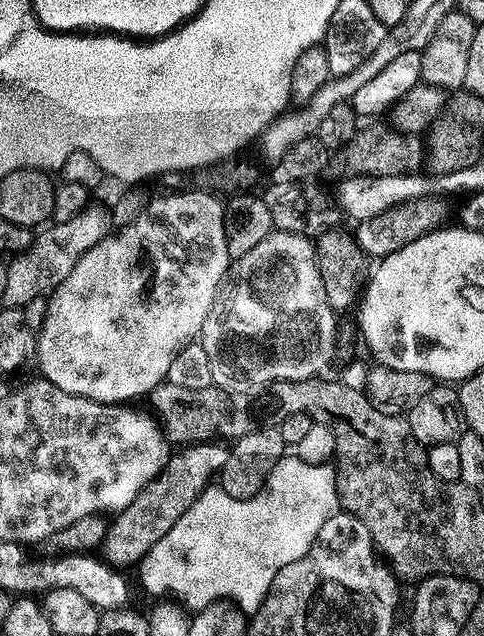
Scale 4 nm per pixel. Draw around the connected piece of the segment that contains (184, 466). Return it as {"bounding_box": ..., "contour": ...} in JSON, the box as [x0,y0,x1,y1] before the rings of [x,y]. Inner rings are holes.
{"bounding_box":[104,442,229,570],"contour":[[[221,442],[190,444],[174,451],[160,474],[122,512],[112,517],[105,530],[104,562],[117,570],[125,570],[128,564],[140,564],[147,550],[151,550],[151,546],[155,546],[155,542],[159,542],[159,538],[163,538],[163,534],[191,510],[201,491],[210,487],[212,480],[209,479],[220,473],[228,457],[229,448]]]}

